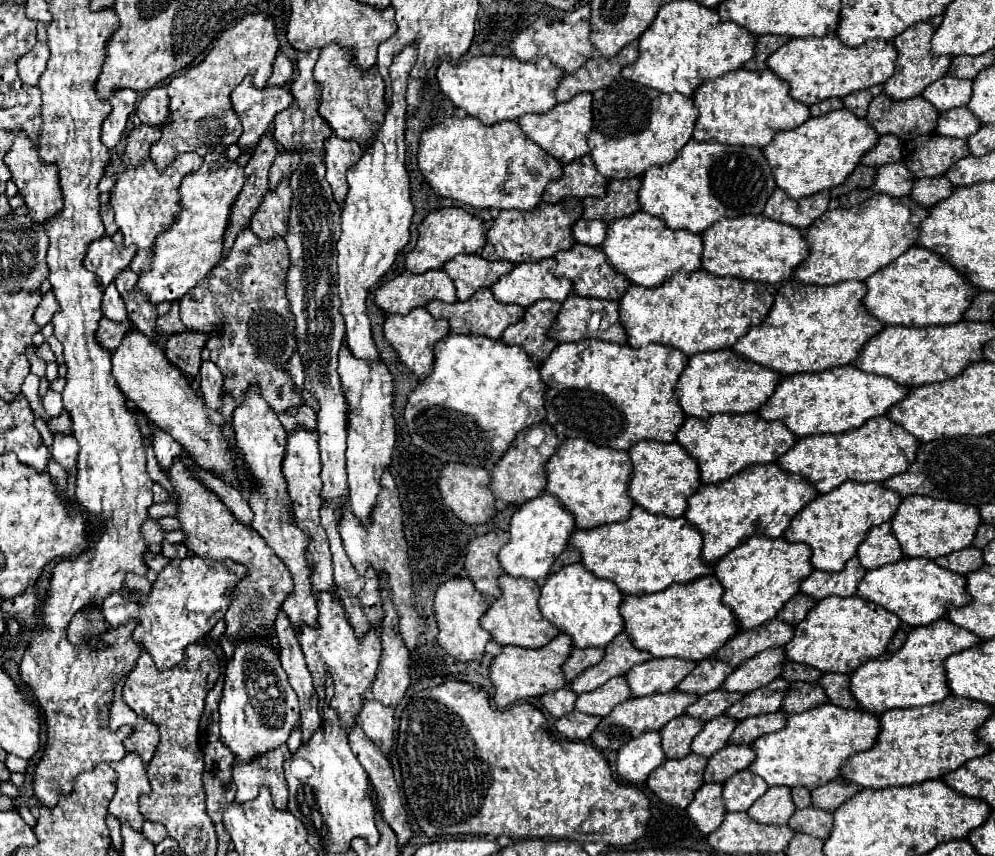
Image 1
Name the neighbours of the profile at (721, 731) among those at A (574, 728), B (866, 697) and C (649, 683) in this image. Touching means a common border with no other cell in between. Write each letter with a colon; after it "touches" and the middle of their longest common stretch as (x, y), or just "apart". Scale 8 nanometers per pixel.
A: apart
B: apart
C: apart

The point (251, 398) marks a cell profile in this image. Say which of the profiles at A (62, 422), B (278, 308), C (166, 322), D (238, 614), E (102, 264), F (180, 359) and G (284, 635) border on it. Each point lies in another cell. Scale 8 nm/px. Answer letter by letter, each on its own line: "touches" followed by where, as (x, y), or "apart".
A: apart
B: touches (261, 396)
C: apart
D: touches (280, 559)
E: apart
F: apart
G: touches (289, 620)

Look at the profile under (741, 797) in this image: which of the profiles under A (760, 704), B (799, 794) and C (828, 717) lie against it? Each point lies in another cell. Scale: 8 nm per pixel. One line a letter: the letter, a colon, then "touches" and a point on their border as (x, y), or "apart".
A: apart
B: apart
C: touches (759, 776)

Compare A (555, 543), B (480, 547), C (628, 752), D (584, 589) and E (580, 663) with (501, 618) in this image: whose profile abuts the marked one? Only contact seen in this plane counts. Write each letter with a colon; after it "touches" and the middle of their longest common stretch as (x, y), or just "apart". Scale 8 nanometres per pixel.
A: touches (522, 577)
B: touches (499, 588)
C: apart
D: touches (541, 611)
E: apart

